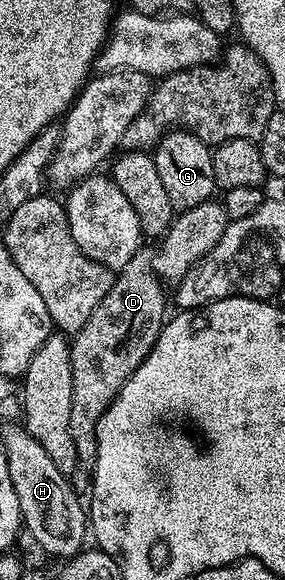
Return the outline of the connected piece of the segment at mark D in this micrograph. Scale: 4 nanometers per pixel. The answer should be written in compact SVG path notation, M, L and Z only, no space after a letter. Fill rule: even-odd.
M148 246L138 248L137 252L114 275L111 290L103 297L103 302L95 306L91 318L83 322L83 330L72 333L69 346L69 357L71 358L71 438L75 438L75 450L77 459L82 465L92 465L93 459L97 457L97 423L107 406L119 390L125 387L131 374L139 367L149 351L157 344L157 336L163 331L166 323L165 317L165 291L166 285L155 274L153 265L154 249Z

